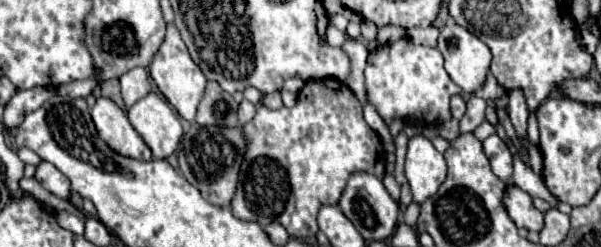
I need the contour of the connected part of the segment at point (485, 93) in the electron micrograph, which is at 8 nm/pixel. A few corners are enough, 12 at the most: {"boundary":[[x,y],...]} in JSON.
{"boundary":[[488,73],[486,85],[474,93],[476,97],[496,99],[506,91],[498,85],[496,79]]}

